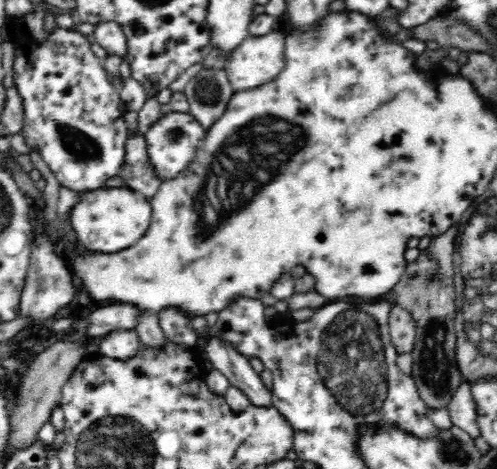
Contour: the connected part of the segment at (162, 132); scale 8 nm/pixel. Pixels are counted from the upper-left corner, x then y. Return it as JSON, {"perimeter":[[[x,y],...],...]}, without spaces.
{"perimeter":[[[171,111],[144,130],[148,157],[158,178],[175,178],[197,158],[200,142],[206,138],[206,129],[188,112]]]}

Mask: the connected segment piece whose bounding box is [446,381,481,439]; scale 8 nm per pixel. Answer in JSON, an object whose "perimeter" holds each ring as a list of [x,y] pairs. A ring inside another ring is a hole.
{"perimeter":[[[462,382],[455,389],[454,394],[450,396],[450,402],[446,404],[446,409],[450,414],[452,424],[465,430],[474,439],[481,436],[478,426],[478,411],[477,404],[472,396],[468,382]]]}

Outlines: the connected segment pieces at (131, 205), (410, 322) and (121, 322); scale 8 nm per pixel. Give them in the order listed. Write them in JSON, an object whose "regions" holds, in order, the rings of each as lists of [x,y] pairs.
{"regions":[[[[100,188],[94,191],[86,191],[86,194],[80,198],[80,202],[71,210],[69,225],[73,229],[73,239],[82,244],[88,250],[96,252],[118,252],[124,248],[130,248],[132,244],[146,236],[152,224],[152,207],[149,199],[141,193],[127,189],[119,188]]],[[[400,305],[393,306],[389,316],[389,331],[398,354],[411,352],[415,343],[417,324],[409,310]]],[[[132,304],[102,305],[100,310],[94,310],[91,313],[85,334],[86,336],[105,337],[115,330],[135,330],[144,311],[146,310],[141,310]]]]}

